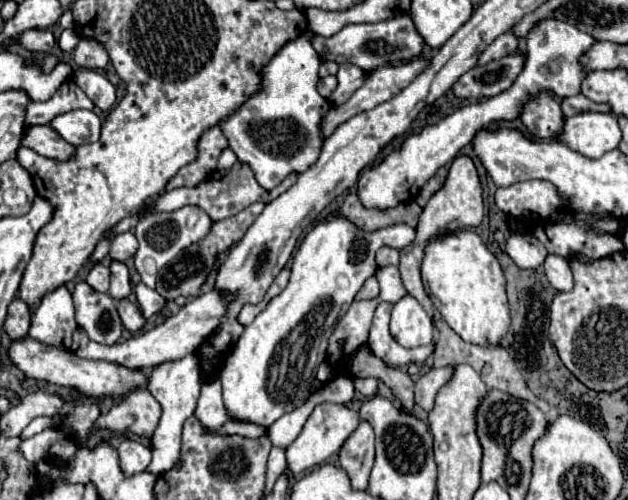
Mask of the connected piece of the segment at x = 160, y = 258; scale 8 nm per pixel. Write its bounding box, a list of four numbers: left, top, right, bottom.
[132,207,212,289]

